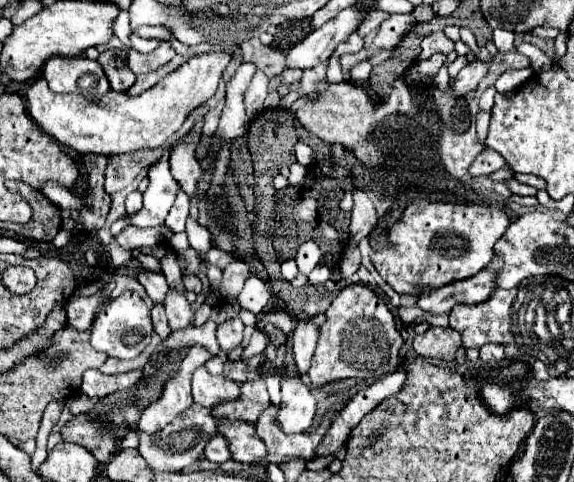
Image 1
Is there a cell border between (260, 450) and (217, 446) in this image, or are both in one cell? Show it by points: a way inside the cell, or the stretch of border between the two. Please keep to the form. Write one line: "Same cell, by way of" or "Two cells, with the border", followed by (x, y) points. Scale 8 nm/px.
Two cells, with the border (217, 433), (220, 433), (228, 441), (228, 448), (231, 454), (231, 458)

